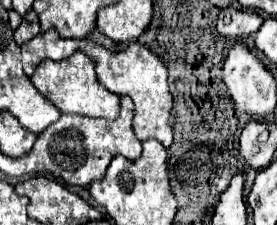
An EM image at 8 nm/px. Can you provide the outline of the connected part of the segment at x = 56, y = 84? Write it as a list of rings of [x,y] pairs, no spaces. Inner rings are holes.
[[[74,52],[66,60],[42,60],[32,74],[32,84],[46,96],[62,114],[82,114],[82,116],[96,116],[114,120],[120,112],[118,96],[108,92],[98,80],[94,72],[94,62],[88,60],[84,52]]]

